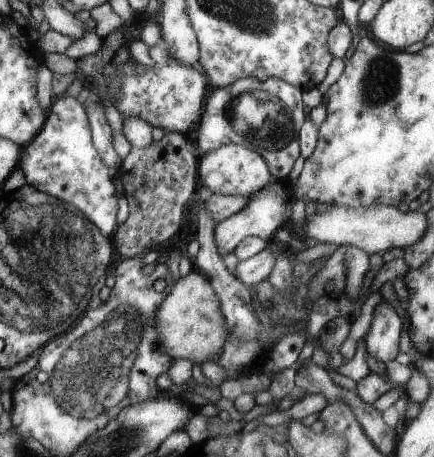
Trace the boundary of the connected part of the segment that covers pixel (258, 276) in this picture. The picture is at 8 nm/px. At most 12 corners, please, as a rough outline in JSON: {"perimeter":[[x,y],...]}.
{"perimeter":[[262,249],[239,261],[234,275],[256,287],[274,269],[276,255]]}

